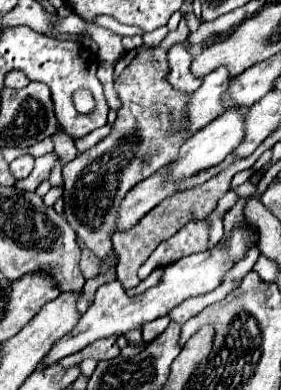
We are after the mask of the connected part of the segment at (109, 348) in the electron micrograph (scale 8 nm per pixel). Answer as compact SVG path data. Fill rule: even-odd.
M118 335L109 336L109 338L101 338L95 340L93 344L89 344L87 348L83 348L81 352L67 356L65 360L59 360L61 366L77 366L87 358L95 358L95 360L111 360L115 356L119 356L119 346L117 346Z

